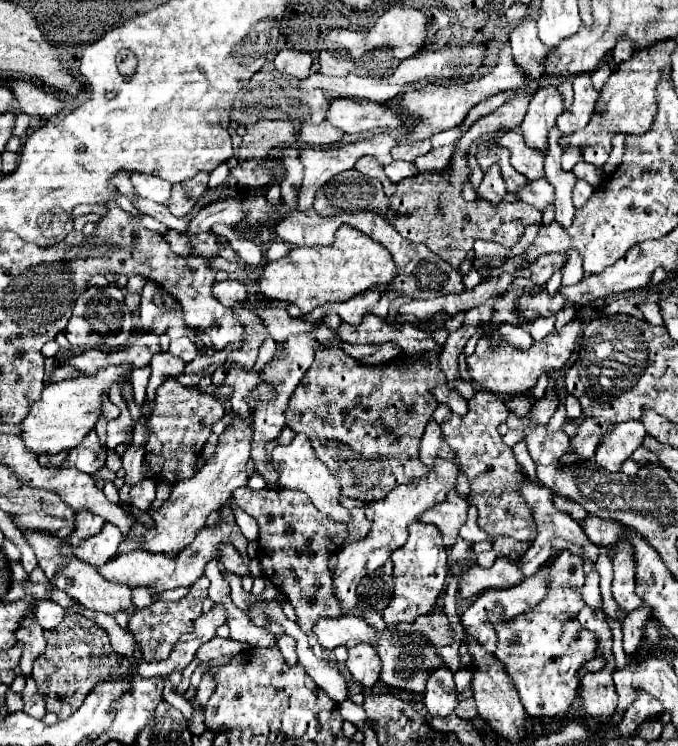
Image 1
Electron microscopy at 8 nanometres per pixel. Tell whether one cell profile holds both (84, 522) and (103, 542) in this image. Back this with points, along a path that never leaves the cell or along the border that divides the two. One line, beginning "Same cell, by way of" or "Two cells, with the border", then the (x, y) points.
Two cells, with the border (68, 539), (71, 544), (78, 544), (81, 540), (89, 539), (101, 531), (105, 522)

